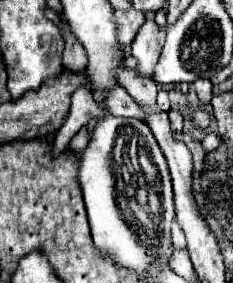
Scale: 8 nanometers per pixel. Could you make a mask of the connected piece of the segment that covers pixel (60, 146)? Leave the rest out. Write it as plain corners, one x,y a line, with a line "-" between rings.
79,86
71,96
69,116
53,140
53,150
51,150
53,156
55,158
61,156
65,152
69,140
79,132
79,128
85,126
91,118
99,118
99,114
103,114
103,112
99,110
99,106
95,106
91,90
87,86

